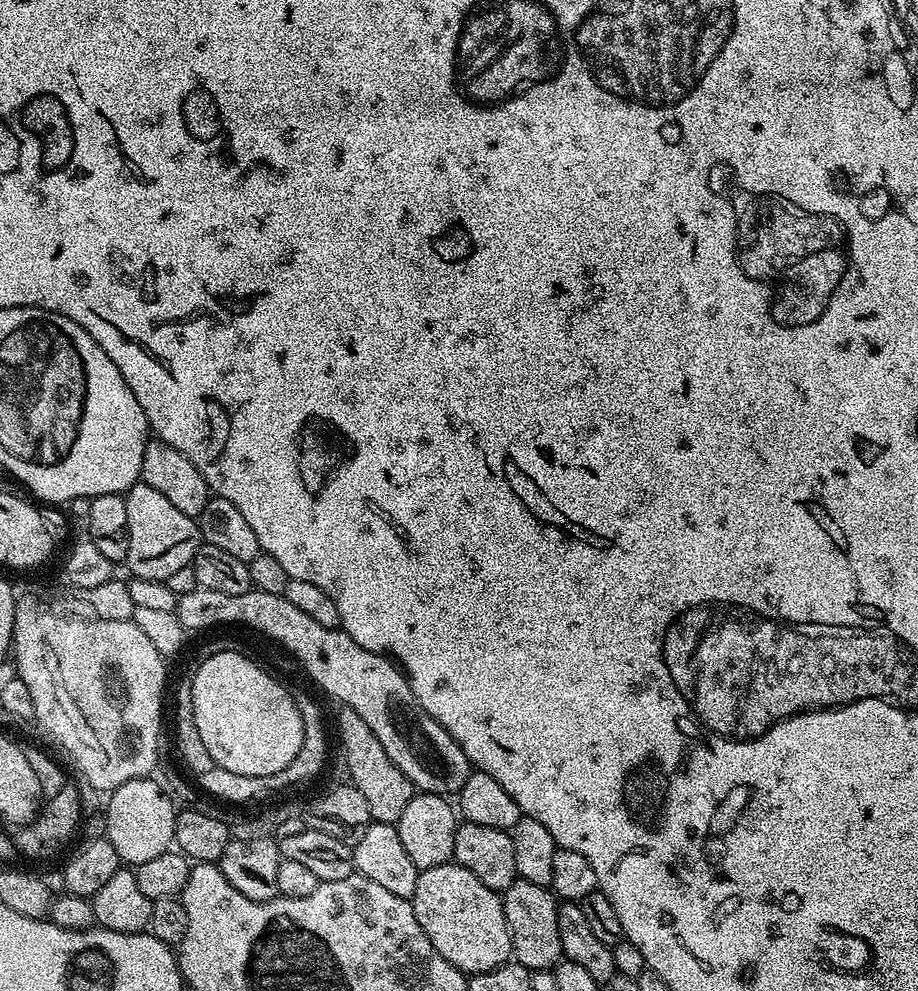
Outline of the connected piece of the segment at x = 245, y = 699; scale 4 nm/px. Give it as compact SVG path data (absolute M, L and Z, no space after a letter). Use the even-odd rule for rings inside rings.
M216 652L208 656L196 668L190 681L194 702L194 726L210 752L215 767L244 775L270 775L293 762L304 740L304 723L298 707L292 701L292 693L283 688L264 668L259 668L248 656L240 652Z

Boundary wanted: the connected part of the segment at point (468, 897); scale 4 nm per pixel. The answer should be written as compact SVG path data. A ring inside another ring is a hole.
M449 862L423 869L410 899L418 926L426 930L426 938L434 942L434 950L459 972L489 972L509 963L512 940L501 893L482 886L461 864Z

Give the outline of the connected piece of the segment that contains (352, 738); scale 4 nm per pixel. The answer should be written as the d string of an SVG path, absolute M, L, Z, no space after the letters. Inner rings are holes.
M347 706L340 712L340 748L344 751L344 764L348 767L347 779L366 798L366 806L370 806L370 814L377 824L396 825L402 818L402 810L410 806L414 789L410 778L390 762L390 754L382 750L382 742L374 738L374 730L354 714Z

